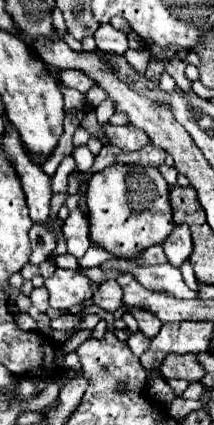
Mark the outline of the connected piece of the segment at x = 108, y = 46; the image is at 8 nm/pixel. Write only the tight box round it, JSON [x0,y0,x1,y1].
[95,24,127,54]

